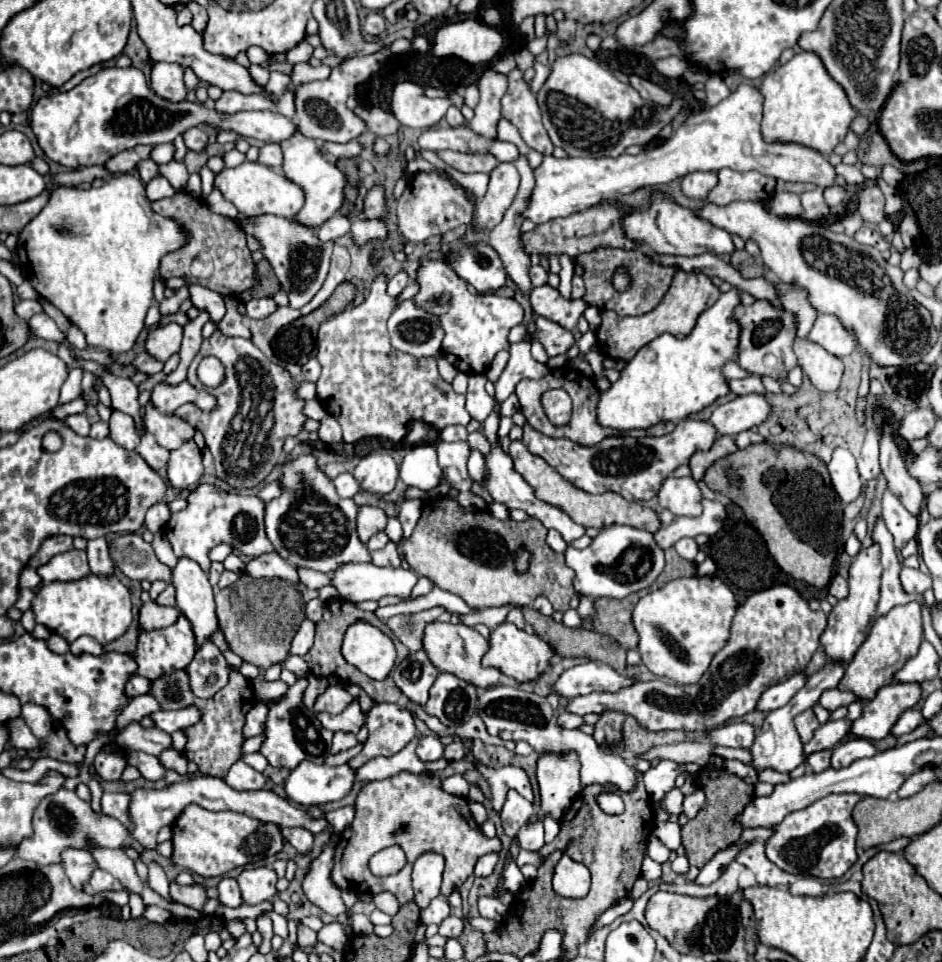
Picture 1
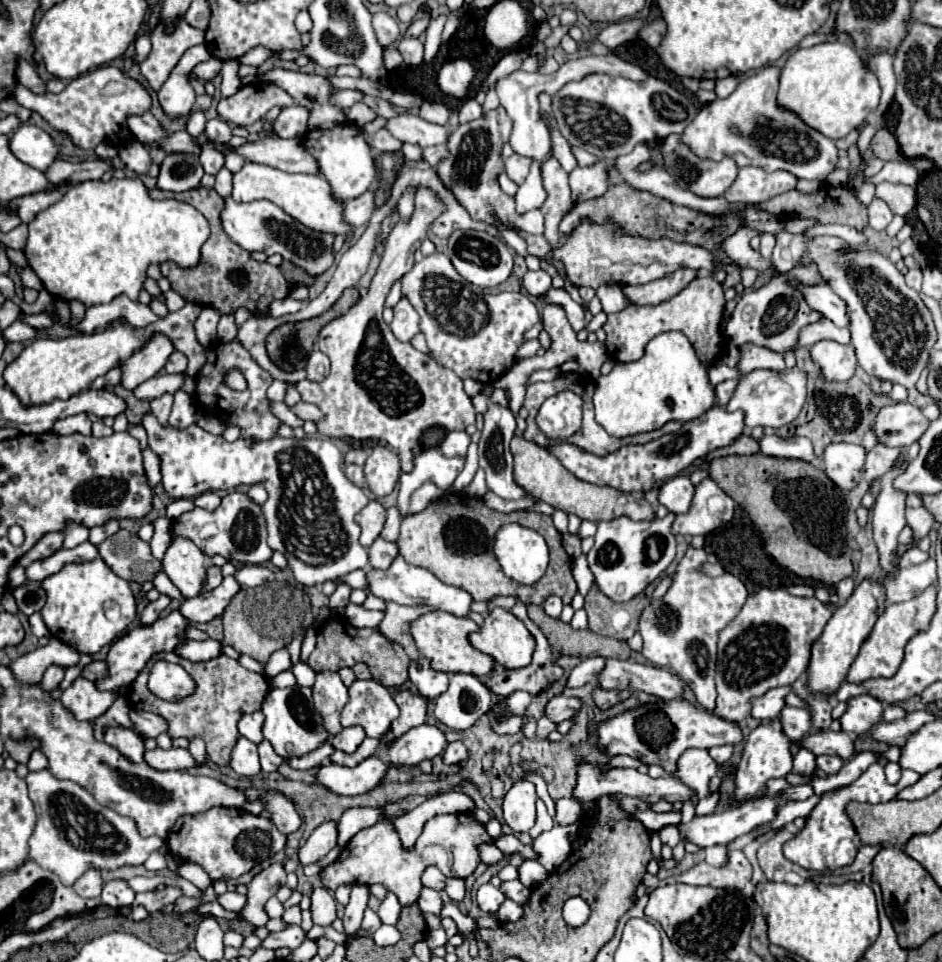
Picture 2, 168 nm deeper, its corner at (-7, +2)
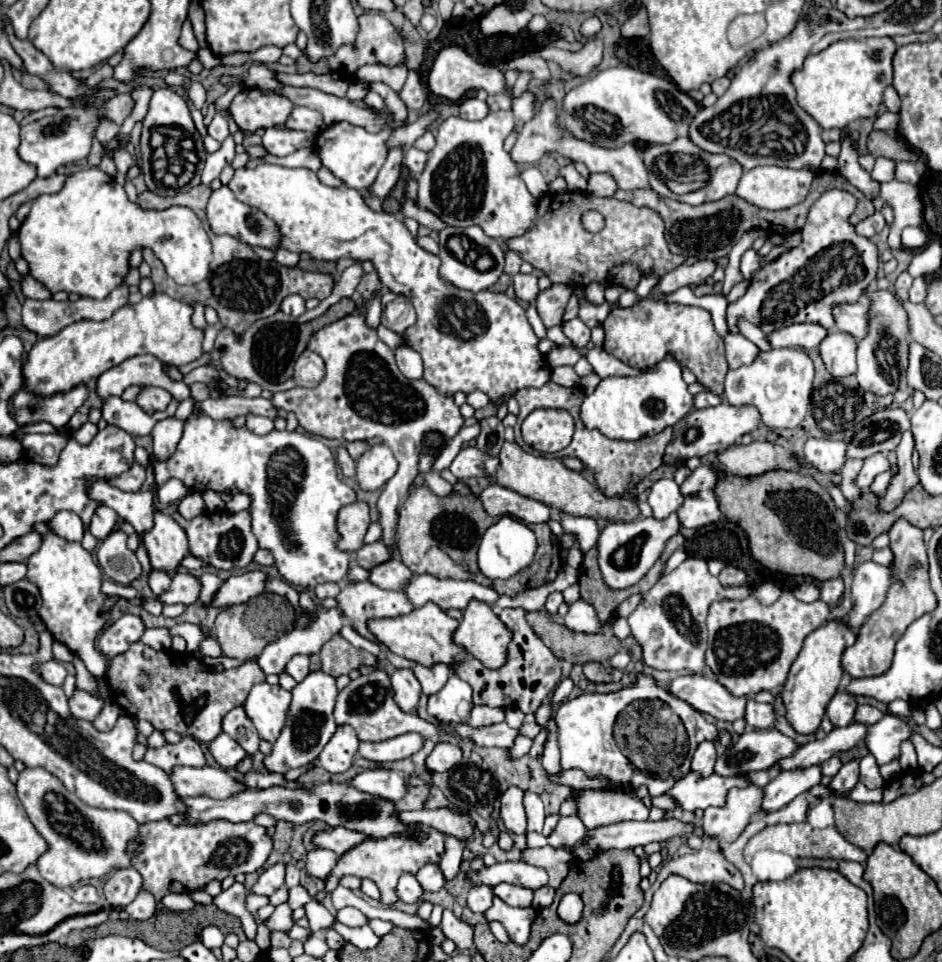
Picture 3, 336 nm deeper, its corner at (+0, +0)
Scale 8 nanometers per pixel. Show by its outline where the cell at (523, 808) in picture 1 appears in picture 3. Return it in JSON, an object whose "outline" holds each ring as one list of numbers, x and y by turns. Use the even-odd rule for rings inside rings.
{"outline":[[517,786,507,788,507,792,501,796,501,820,505,822,507,832,513,834,525,834,527,818,523,808,523,790]]}

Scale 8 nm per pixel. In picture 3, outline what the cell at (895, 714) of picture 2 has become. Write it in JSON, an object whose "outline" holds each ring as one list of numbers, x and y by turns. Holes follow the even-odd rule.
{"outline":[[859,706,857,708,857,714,855,714,855,720,859,722,865,722,865,724,873,724,873,722,879,722,885,714,873,706]]}

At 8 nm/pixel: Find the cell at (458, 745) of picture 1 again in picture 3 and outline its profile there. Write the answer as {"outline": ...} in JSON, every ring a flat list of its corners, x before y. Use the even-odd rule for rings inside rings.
{"outline":[[439,742,427,758,427,768,431,772,447,772,461,760,461,748,457,744]]}

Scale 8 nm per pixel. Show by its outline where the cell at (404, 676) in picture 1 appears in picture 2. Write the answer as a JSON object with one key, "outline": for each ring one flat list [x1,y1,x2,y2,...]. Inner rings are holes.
{"outline":[[422,656,410,664,410,680,418,688,418,692,430,700,446,692,448,686,448,674,432,670,430,662]]}

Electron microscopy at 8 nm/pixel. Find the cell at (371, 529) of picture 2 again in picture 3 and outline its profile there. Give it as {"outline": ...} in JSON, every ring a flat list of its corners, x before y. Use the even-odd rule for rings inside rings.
{"outline":[[355,502,339,512,339,548,355,552,363,546,363,536,371,524,367,502]]}

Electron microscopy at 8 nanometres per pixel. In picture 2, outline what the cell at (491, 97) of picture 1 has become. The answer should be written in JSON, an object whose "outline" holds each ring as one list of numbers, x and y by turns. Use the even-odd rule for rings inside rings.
{"outline":[[502,106,496,110,484,112,484,116,474,122,458,124,446,142,450,156,436,166,436,174,440,182,454,194,460,206,466,208,472,220,480,220,488,226,496,226,496,222,500,222,514,232,522,230,526,234,540,236,544,234,544,216,540,208,528,210,526,214,518,214,514,198,506,196,498,184,498,174,504,172,502,146,508,142,510,132,512,132,512,120,508,118]]}

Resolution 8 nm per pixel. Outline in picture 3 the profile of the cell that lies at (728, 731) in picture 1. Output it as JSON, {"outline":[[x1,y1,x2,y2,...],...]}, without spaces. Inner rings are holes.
{"outline":[[639,676,639,680,629,686,623,688,615,694,581,694,573,700,567,700,559,706,555,722,557,722,557,742,559,742,559,750,561,750,561,766,565,770,569,768,581,768,585,770,589,776,605,776,609,778,617,788,621,786,641,786,645,784,649,788,651,796,659,796,665,794,667,788,671,788,671,784,675,784,675,780,679,780,681,774,689,772,689,760,695,752,695,748,705,742,705,740,715,740,717,738,717,726,713,722,707,722,697,710,693,710,691,706,687,706,687,740,689,740,689,750,687,756,683,758,681,766,673,768,669,774,655,774,655,772,647,772,647,770,639,770,635,768,629,758,619,750,619,746,613,740,613,726,615,726,615,718,619,714,619,710,623,710,627,706,627,702,631,704,633,700,655,700,659,698,661,702,683,702,675,696,671,696,663,686,657,686,649,676]]}

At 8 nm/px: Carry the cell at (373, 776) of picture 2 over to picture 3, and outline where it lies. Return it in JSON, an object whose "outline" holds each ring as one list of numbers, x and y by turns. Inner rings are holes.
{"outline":[[373,768,373,770,363,770,359,772,349,786,385,798,385,800,399,800,405,794,405,782,403,774,397,770,385,770,385,768]]}

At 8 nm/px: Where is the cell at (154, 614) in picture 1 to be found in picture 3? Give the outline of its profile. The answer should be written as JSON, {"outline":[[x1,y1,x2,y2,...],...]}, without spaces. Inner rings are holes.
{"outline":[[245,572,245,574,229,576,221,584,221,588,213,594,211,602,207,602,205,606,227,608,233,604,243,604,265,590,263,580,265,580,265,572]]}

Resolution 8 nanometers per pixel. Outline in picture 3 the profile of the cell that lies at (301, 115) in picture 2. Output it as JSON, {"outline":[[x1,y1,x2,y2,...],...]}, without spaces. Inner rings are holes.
{"outline":[[295,106,293,112,289,114,285,126,291,130,307,130,313,134,319,134,325,128,321,114,317,110,307,108,307,106]]}

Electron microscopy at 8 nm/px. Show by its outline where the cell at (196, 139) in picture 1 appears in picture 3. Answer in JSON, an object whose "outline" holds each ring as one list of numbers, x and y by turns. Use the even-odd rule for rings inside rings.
{"outline":[[215,114,215,118,209,124,209,136,223,142,229,136,229,128,227,128,227,118,223,114]]}

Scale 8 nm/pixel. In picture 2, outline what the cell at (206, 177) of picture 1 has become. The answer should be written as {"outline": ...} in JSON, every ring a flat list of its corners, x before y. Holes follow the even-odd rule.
{"outline":[[204,136,204,148,200,154,200,162,208,174,216,174,224,166,224,154,216,150,216,144]]}

